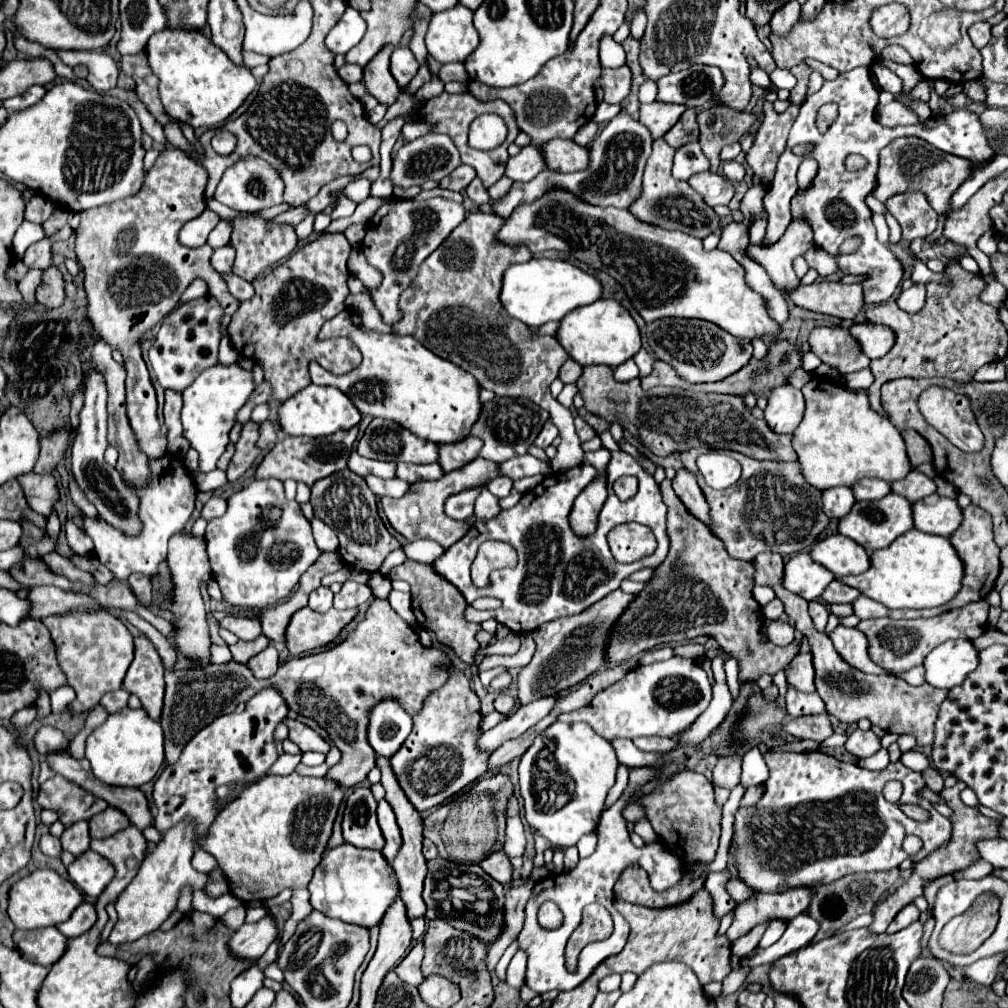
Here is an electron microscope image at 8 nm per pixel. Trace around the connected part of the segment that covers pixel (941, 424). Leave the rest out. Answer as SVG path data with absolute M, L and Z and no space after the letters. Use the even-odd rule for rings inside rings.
M929 387L919 397L919 409L925 415L927 423L933 425L943 437L947 437L947 441L951 441L957 449L971 453L971 451L979 451L983 447L983 433L979 431L979 425L975 421L971 401L967 395L961 395L951 389L943 389L943 387Z

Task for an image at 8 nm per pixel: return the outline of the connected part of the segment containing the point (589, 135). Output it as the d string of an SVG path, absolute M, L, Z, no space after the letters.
M589 121L587 125L583 125L583 127L579 129L579 133L575 135L575 141L577 141L579 145L583 145L583 147L589 147L589 145L593 143L595 135L597 135L597 125L595 125L593 121Z

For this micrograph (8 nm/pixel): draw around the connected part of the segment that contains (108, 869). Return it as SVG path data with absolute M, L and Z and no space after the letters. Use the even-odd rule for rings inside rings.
M91 849L81 853L69 867L67 867L69 879L87 895L87 897L97 897L101 889L111 881L113 877L113 867L107 859L99 857Z

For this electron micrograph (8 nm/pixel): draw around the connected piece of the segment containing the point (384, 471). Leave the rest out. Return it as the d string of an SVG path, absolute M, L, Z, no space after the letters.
M353 451L353 453L349 455L347 467L349 467L353 473L361 475L361 477L367 477L367 475L377 475L377 477L383 477L383 479L395 477L395 463L373 461L373 459L361 457L357 451Z

